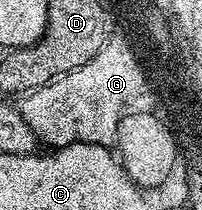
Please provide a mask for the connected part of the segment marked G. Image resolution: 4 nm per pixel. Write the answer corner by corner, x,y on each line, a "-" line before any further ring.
112,37
107,44
93,57
93,61
85,61
72,71
58,75
52,83
39,87
36,91
26,92
18,100
17,106
25,125
35,135
40,144
48,143
48,148
58,149
74,143
96,143
102,147
111,147
117,137
117,129
123,116
132,111
151,111
153,105
152,85
148,72
144,70
134,49
126,38

